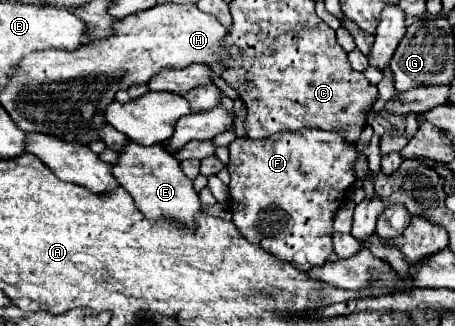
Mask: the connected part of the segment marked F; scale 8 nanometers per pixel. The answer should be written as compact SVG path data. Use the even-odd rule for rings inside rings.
M304 128L300 132L278 132L272 134L264 140L248 140L248 138L234 138L228 146L230 150L230 162L228 162L228 172L230 172L230 210L232 210L232 222L236 224L236 228L240 228L242 236L246 236L246 240L252 240L254 244L260 244L264 250L272 252L276 258L290 262L294 268L300 268L304 272L322 266L324 260L328 258L328 254L332 252L332 222L334 222L334 214L336 210L344 204L344 192L348 198L348 190L352 188L352 184L356 182L354 176L354 164L360 156L360 152L356 150L356 144L346 142L340 134L336 132L326 132L326 130L312 130L312 128Z

